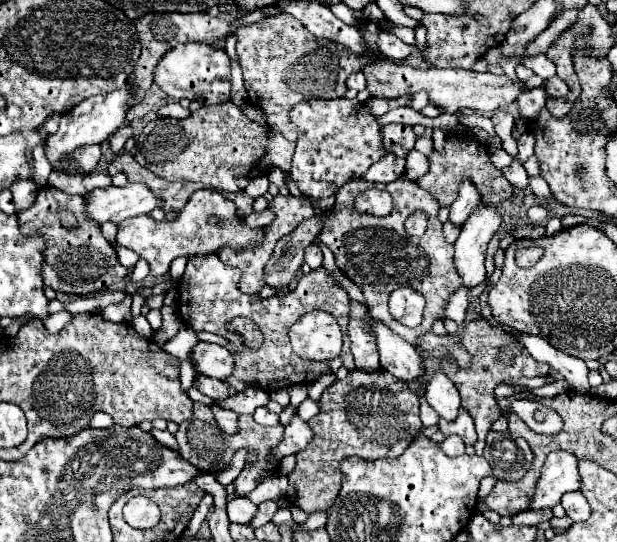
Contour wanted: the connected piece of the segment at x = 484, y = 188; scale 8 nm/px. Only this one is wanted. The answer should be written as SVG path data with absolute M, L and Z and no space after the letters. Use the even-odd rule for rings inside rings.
M465 131L447 135L443 153L433 151L429 155L429 173L419 177L415 183L419 183L419 187L423 187L425 191L431 191L431 195L435 197L439 207L451 207L451 203L457 199L459 179L471 179L471 183L475 183L477 191L481 193L483 203L499 205L513 194L513 186L501 175L501 171L491 163L487 145L481 143L477 137L473 137L471 133L465 133Z

